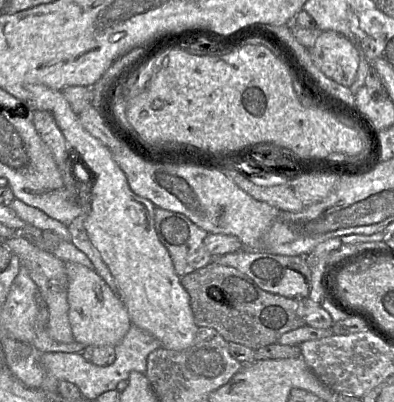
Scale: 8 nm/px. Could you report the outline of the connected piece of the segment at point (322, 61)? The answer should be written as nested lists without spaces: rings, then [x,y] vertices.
[[[321,31],[309,53],[313,63],[330,79],[350,87],[357,75],[360,57],[357,47],[344,35]]]

